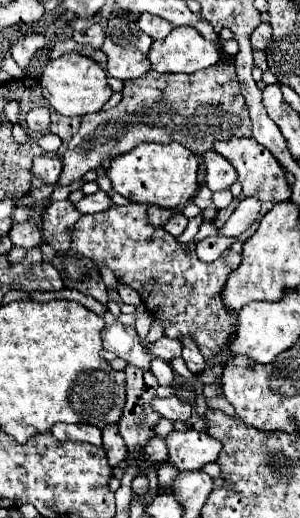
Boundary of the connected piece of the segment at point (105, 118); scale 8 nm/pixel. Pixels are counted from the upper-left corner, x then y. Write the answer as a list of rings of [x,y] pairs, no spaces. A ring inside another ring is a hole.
[[[219,60],[215,66],[195,74],[177,76],[161,76],[159,72],[149,70],[141,78],[125,80],[123,100],[115,108],[81,118],[81,128],[71,138],[67,152],[61,158],[63,172],[57,186],[71,184],[89,170],[95,170],[103,158],[131,152],[141,142],[179,142],[193,154],[201,156],[213,148],[213,142],[231,136],[251,136],[249,112],[241,100],[241,90],[237,88],[235,64],[221,64]],[[189,94],[193,94],[193,102],[189,100]]]

